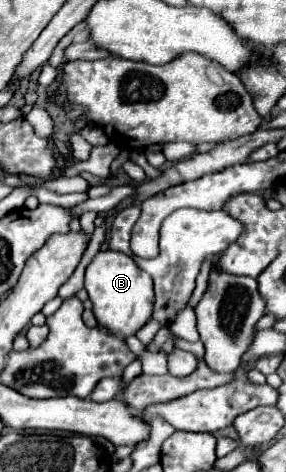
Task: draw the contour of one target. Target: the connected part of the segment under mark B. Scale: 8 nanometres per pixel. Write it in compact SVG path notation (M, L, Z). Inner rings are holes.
M111 249L99 251L85 271L85 289L93 301L93 313L101 325L105 325L113 335L129 337L143 327L153 313L153 281L143 273L137 263L125 255Z

